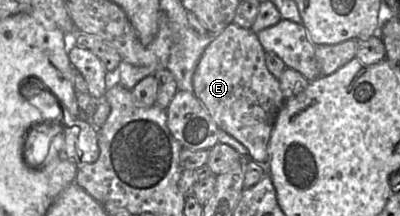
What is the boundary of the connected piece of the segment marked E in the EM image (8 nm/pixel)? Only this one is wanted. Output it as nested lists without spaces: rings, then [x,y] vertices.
[[[235,23],[229,24],[225,29],[223,29],[221,32],[219,32],[213,40],[208,44],[208,46],[205,48],[198,65],[196,67],[196,70],[193,74],[192,78],[192,85],[193,85],[193,93],[198,98],[198,100],[201,102],[201,104],[204,106],[204,108],[207,110],[209,115],[212,117],[212,119],[215,121],[217,127],[235,138],[237,141],[239,141],[246,149],[248,150],[248,158],[250,160],[253,160],[259,165],[266,165],[267,170],[267,162],[269,158],[269,141],[270,137],[275,125],[276,118],[278,116],[278,113],[282,107],[282,105],[285,102],[285,98],[283,96],[283,93],[280,89],[279,80],[275,78],[267,69],[266,62],[265,62],[265,51],[262,48],[258,36],[256,33],[254,33],[251,29],[244,29],[236,25]]]

